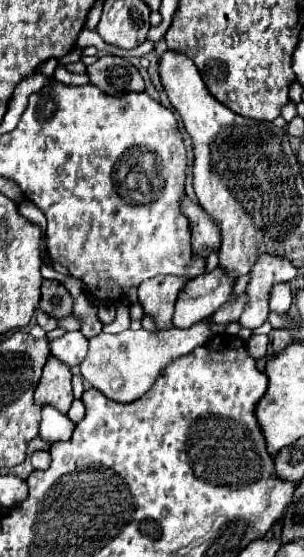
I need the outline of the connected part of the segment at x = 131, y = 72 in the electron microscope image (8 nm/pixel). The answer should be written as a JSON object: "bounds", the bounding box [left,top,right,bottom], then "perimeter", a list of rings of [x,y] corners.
{"bounds":[87,56,145,96],"perimeter":[[[99,56],[99,60],[87,66],[91,84],[101,88],[109,96],[125,96],[129,92],[143,92],[145,82],[139,70],[119,56]]]}

